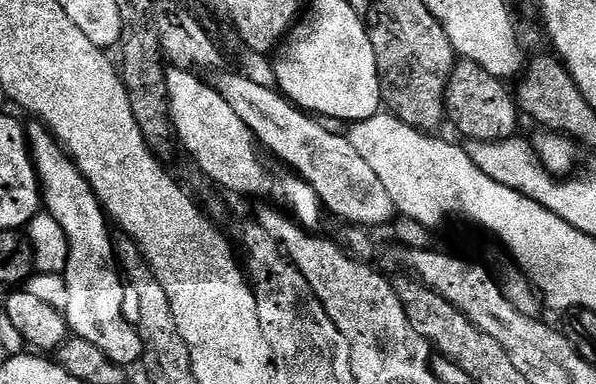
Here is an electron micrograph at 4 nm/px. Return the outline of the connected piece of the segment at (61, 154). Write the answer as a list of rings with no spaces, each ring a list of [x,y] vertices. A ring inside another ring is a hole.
[[[34,124],[31,130],[29,127],[28,149],[45,213],[58,223],[69,246],[64,271],[64,317],[69,333],[94,345],[115,365],[129,368],[139,361],[141,346],[137,334],[122,315],[122,279],[116,265],[116,246],[113,241],[110,243],[108,219],[70,155],[49,130],[40,124]]]

